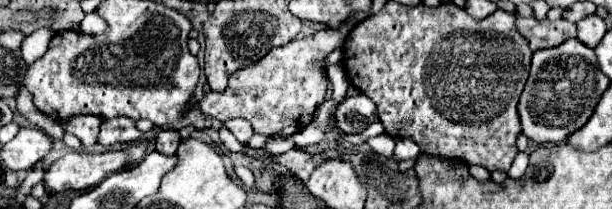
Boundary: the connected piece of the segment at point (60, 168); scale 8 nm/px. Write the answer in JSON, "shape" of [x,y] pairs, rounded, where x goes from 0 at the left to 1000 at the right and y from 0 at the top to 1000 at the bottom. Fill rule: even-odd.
{"shape":[[[111,722],[101,761],[88,770],[78,818],[72,818],[69,876],[78,923],[101,914],[137,914],[157,895],[186,818],[196,818],[209,770],[209,732],[180,722],[163,742],[141,742]]]}

